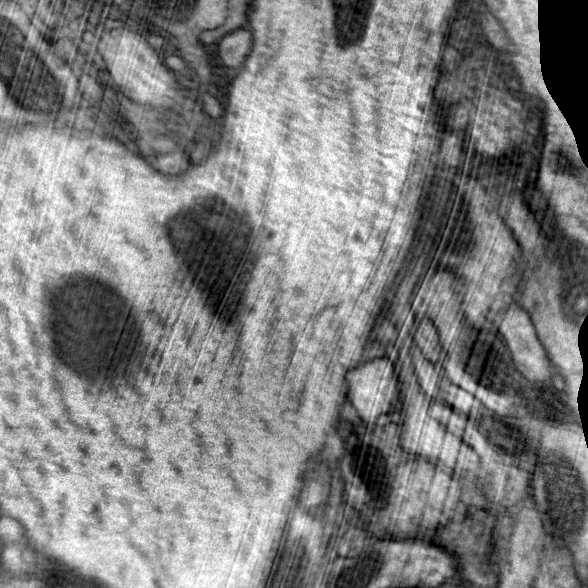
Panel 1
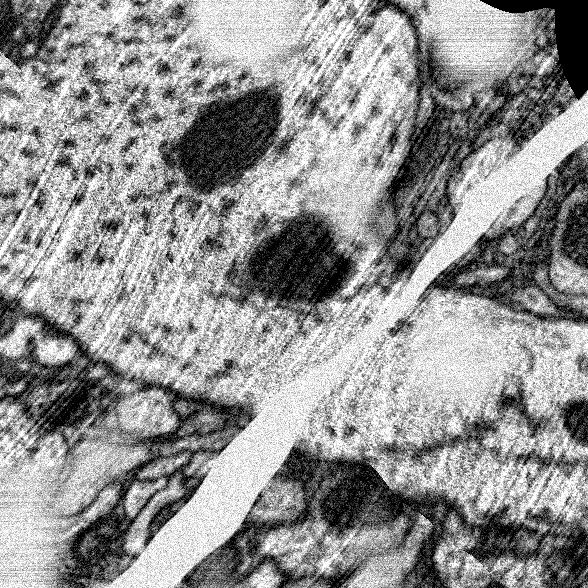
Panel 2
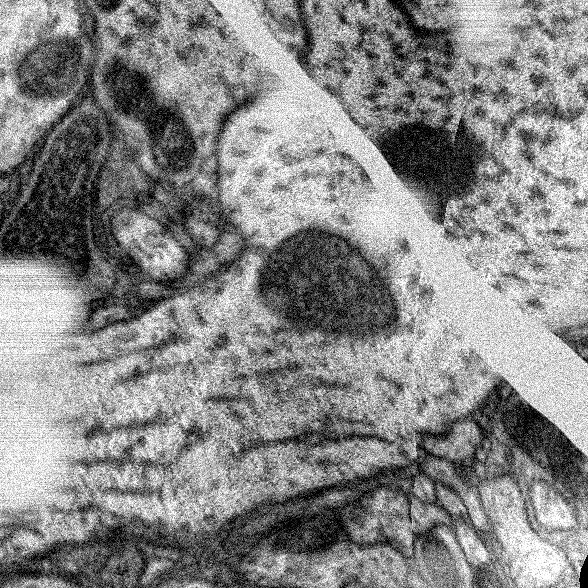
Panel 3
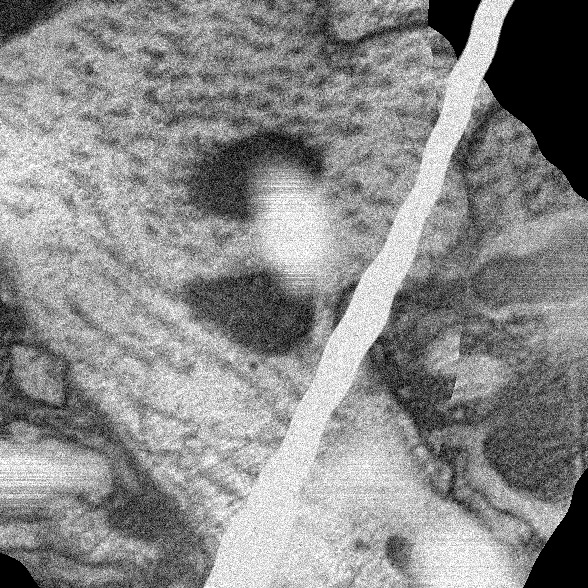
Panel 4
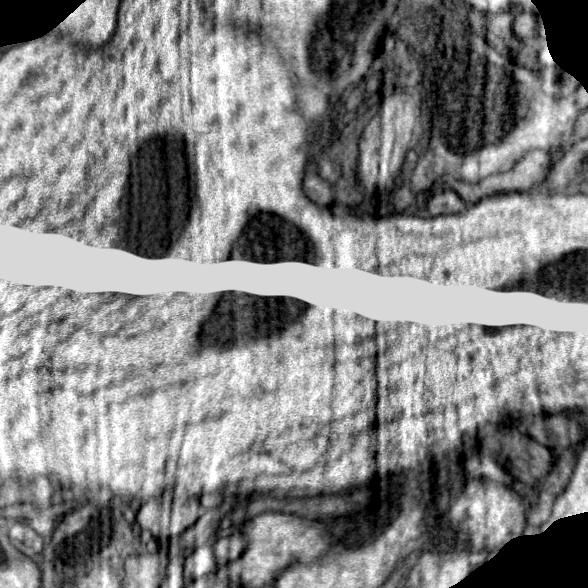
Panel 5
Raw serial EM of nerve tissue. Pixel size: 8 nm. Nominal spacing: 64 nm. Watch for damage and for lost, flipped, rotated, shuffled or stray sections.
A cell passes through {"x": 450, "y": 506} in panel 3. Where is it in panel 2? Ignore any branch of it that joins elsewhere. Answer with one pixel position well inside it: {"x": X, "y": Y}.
{"x": 163, "y": 467}

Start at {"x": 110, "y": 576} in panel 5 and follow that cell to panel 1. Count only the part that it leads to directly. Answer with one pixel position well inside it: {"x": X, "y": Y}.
{"x": 424, "y": 498}

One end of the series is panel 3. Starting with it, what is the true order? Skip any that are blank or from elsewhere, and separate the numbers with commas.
3, 5, 4, 1, 2

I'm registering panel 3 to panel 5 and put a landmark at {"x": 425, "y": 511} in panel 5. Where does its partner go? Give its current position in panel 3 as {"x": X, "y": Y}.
{"x": 229, "y": 567}

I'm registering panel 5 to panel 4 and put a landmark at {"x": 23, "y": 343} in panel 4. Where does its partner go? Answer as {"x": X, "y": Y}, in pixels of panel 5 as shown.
{"x": 142, "y": 504}

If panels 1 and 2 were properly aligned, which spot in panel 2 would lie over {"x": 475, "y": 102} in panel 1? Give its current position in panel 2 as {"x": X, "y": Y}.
{"x": 509, "y": 572}

